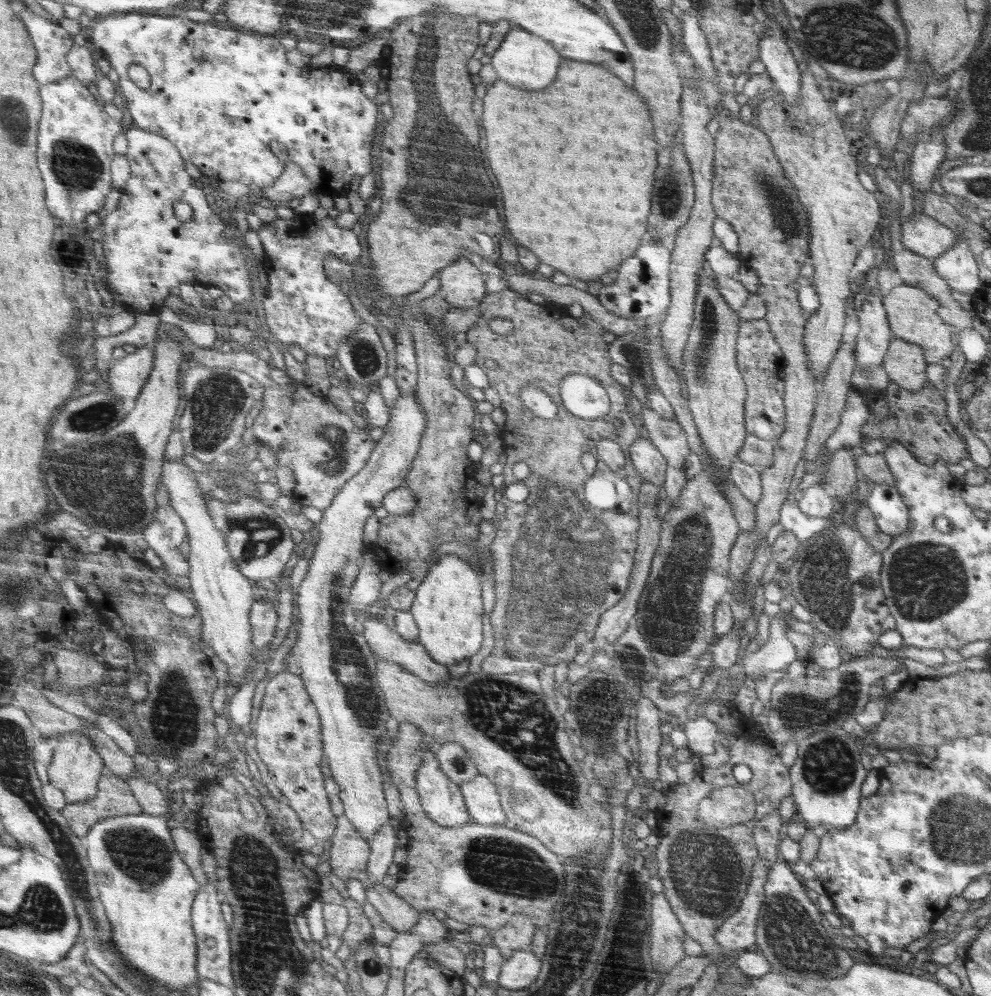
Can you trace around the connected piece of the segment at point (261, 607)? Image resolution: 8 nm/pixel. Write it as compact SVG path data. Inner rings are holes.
M271 597L256 600L249 612L249 623L252 625L255 652L260 653L273 639L278 613L272 604Z

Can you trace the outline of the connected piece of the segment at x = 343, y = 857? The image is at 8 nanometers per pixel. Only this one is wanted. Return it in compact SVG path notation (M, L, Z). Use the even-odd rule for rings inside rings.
M342 814L337 818L337 832L331 842L329 863L333 873L344 883L348 879L358 879L369 859L369 841L360 836Z

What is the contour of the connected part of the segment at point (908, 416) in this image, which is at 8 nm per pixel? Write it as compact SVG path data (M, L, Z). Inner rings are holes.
M889 381L888 388L878 392L876 396L870 398L870 404L878 399L884 399L888 405L888 418L886 420L876 420L872 410L866 424L862 426L861 437L872 440L884 440L886 445L899 443L905 445L907 449L924 465L934 465L936 461L944 460L946 463L960 463L962 459L968 459L968 444L964 436L960 436L955 426L949 422L946 412L946 402L940 396L940 390L936 390L933 383L924 384L920 390L910 391L902 388L902 385Z

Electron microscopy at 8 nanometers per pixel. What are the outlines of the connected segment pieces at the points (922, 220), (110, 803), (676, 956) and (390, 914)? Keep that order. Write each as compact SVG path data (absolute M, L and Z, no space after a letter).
M912 214L902 226L902 244L920 256L935 259L957 243L953 230L927 214Z
M113 774L101 778L99 793L94 800L69 804L62 811L73 831L85 840L95 824L113 816L142 814L145 809L129 781Z
M653 896L648 938L650 958L656 972L668 972L680 960L680 942L684 942L684 929L672 912L666 896Z
M378 883L368 889L364 887L364 890L367 902L374 907L386 924L394 927L397 934L408 933L411 927L418 923L419 912L392 893L392 890Z

